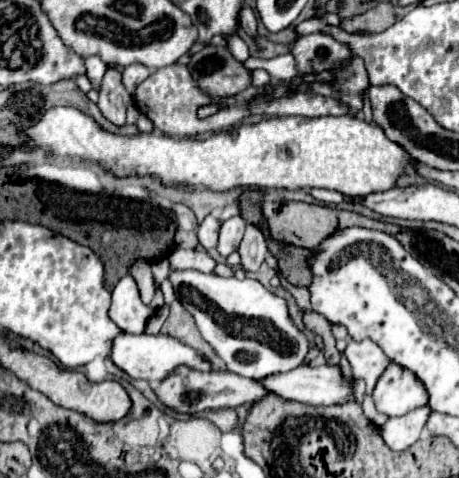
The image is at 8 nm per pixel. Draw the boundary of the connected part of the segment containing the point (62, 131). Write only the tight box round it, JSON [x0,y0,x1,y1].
[26,108,418,198]

